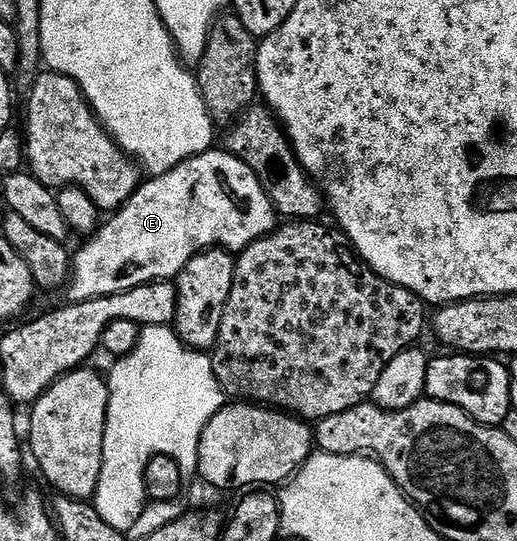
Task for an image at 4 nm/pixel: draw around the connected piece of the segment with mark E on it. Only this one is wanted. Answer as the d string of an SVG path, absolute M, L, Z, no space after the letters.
M209 150L190 157L164 174L150 176L147 184L146 181L139 183L128 203L113 213L107 219L110 221L107 224L105 221L83 243L87 244L78 253L73 253L72 271L64 292L69 303L79 304L92 298L127 292L136 286L173 281L192 257L210 248L224 248L231 254L238 254L252 242L262 240L274 231L274 204L260 186L256 174L252 174L250 167L231 152L216 151Z

